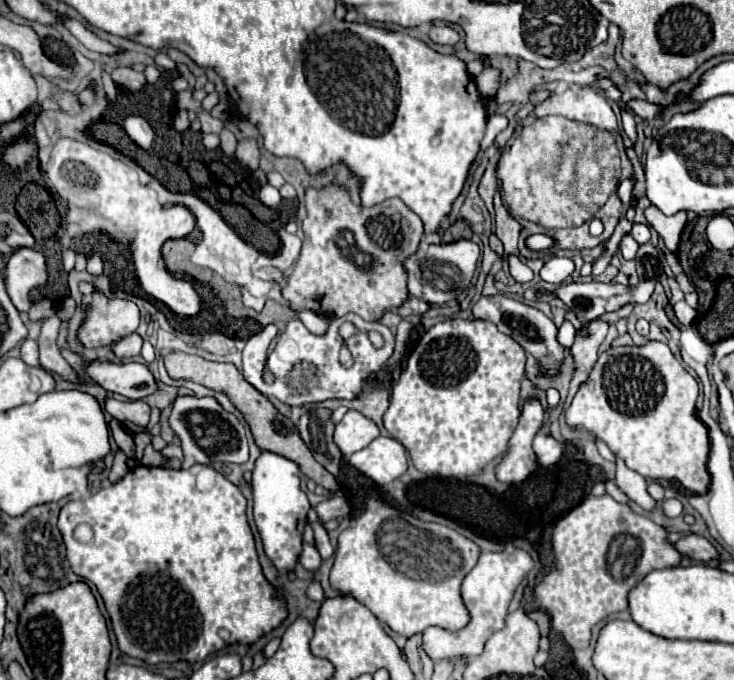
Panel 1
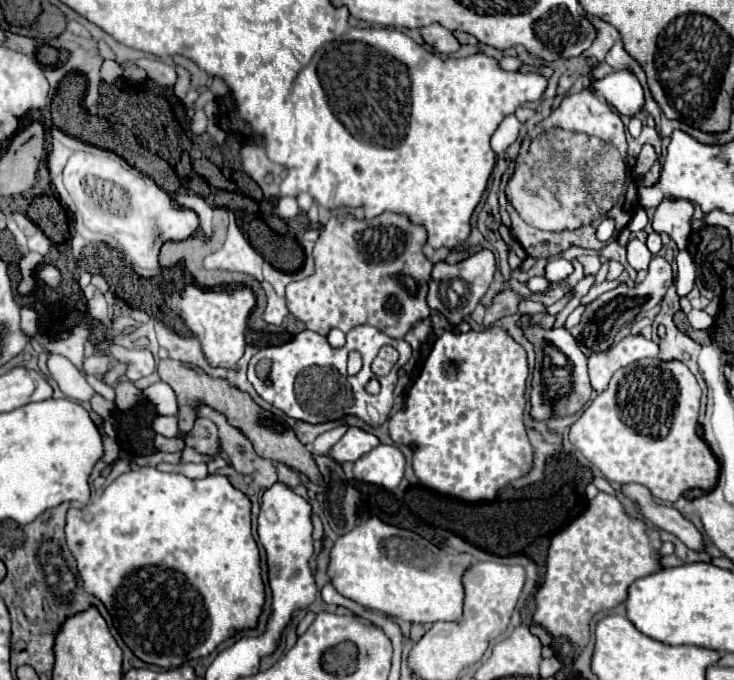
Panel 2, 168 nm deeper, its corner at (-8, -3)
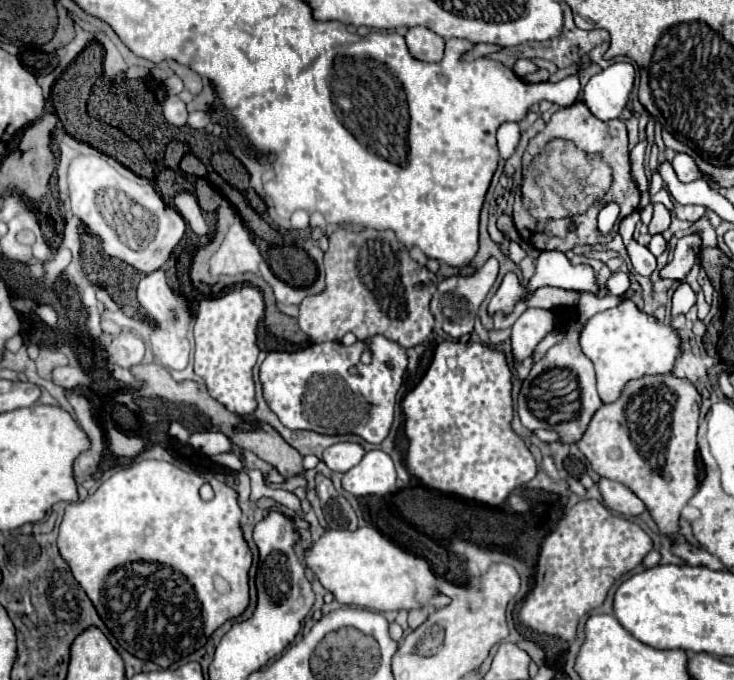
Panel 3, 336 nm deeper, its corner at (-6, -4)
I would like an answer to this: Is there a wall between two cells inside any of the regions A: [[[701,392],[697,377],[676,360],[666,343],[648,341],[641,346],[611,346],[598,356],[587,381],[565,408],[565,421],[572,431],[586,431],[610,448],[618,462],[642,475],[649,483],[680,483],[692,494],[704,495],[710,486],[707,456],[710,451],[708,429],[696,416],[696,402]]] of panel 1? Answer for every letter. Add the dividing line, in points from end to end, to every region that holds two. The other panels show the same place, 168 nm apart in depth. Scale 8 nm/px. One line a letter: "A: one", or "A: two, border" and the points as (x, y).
A: one

